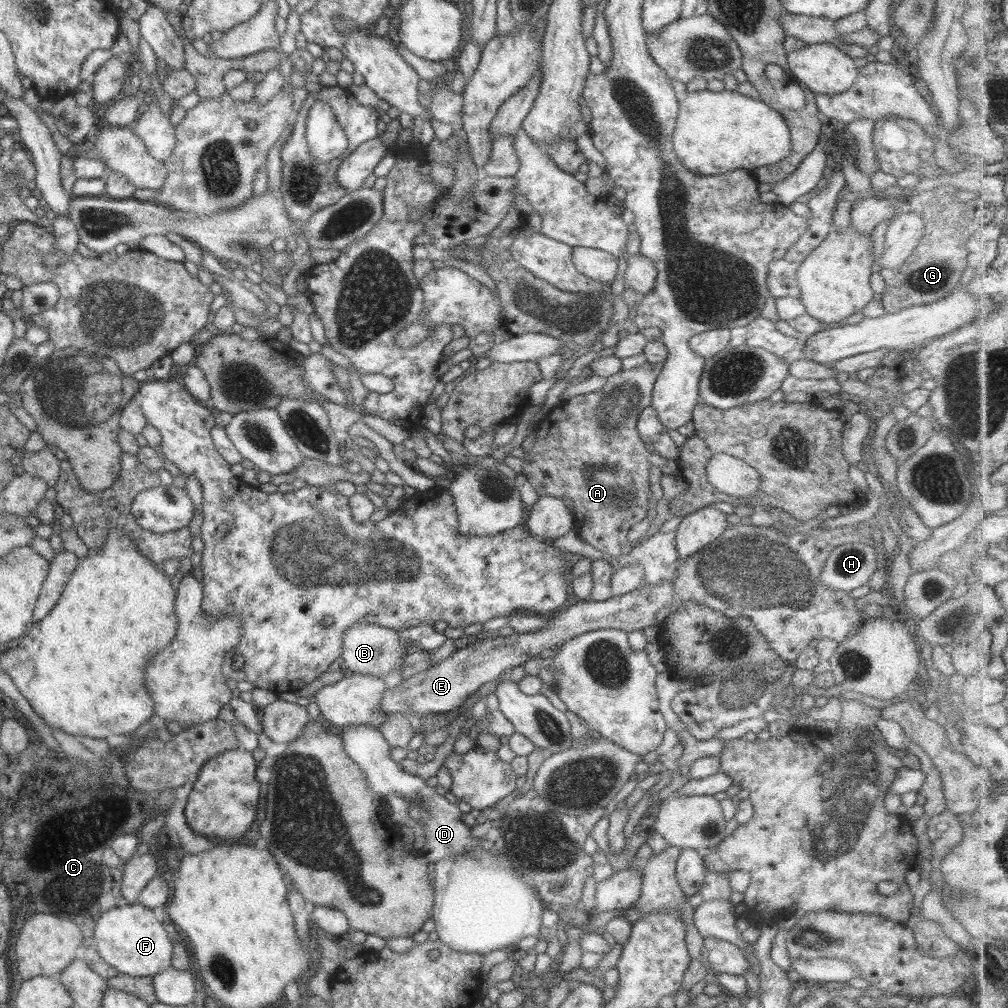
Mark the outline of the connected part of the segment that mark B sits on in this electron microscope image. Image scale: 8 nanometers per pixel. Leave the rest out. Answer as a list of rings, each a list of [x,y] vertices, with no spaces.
[[[354,624],[353,626],[347,628],[347,630],[344,632],[340,645],[340,657],[344,660],[343,666],[345,666],[349,672],[352,672],[352,674],[375,676],[375,678],[378,680],[379,678],[382,678],[382,676],[389,674],[392,670],[399,673],[404,670],[406,673],[408,673],[408,668],[403,665],[401,658],[406,651],[403,650],[403,652],[401,652],[401,640],[399,639],[399,636],[395,631],[389,630],[388,628],[379,627],[375,624]]]

